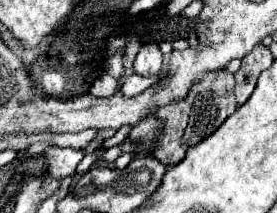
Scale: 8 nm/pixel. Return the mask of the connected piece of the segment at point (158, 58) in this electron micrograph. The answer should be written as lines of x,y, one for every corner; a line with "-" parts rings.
155,41
141,45
135,59
135,73
149,77
149,75
159,73
161,69
163,69
163,55
161,55
159,45

